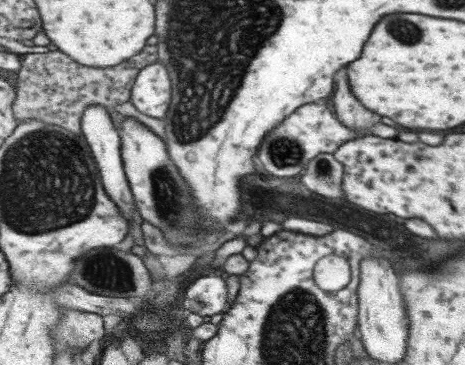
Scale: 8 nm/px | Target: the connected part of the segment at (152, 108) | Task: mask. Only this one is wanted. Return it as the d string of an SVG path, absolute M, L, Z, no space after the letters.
M163 63L144 67L131 89L129 101L141 114L164 120L173 99L173 82L170 71Z

